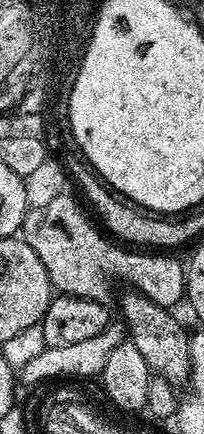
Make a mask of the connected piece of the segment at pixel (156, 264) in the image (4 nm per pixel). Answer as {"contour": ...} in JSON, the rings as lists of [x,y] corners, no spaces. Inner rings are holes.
{"contour":[[[66,192],[26,211],[21,237],[26,239],[32,252],[40,256],[40,264],[44,264],[50,285],[58,294],[71,294],[106,304],[110,298],[110,278],[123,278],[130,285],[127,287],[161,306],[174,308],[178,301],[183,301],[186,268],[181,261],[178,263],[176,259],[169,258],[166,252],[135,252],[123,248],[109,237],[102,238],[103,231],[91,222]]]}

